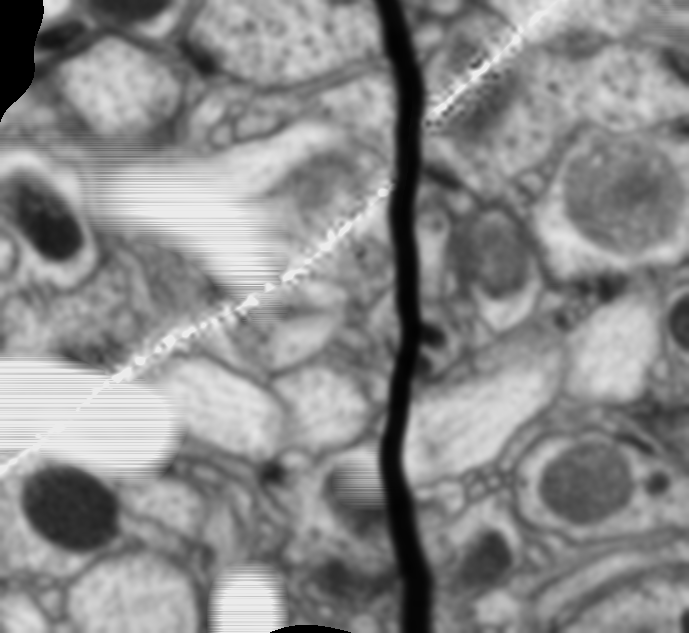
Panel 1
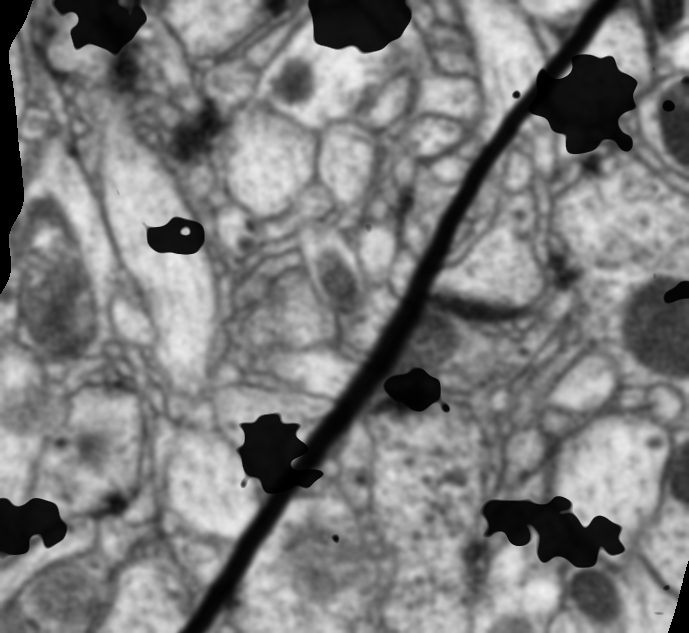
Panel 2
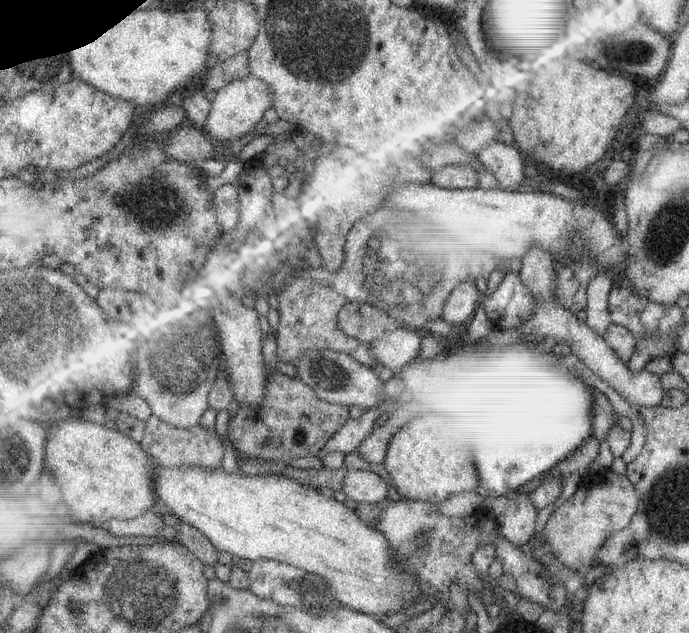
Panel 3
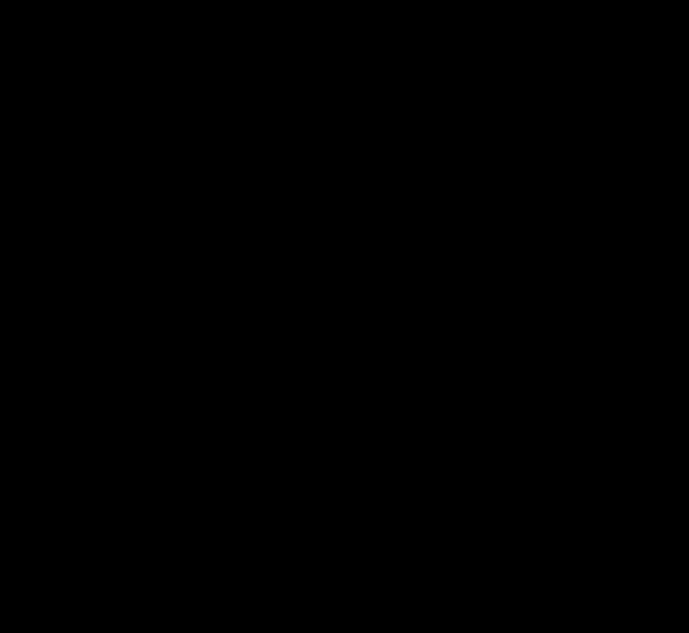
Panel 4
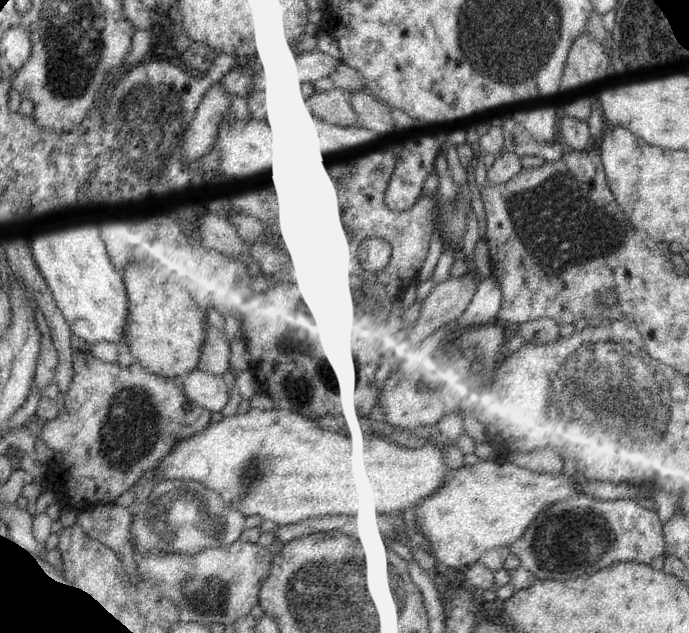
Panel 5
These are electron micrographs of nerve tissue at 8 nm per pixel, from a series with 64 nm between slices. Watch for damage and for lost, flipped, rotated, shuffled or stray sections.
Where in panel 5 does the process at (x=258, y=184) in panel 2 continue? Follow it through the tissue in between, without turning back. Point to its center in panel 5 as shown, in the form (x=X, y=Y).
(x=166, y=330)

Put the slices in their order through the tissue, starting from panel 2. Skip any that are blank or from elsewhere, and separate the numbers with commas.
2, 3, 1, 5

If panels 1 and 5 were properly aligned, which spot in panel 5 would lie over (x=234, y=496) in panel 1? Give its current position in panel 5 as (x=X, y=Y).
(x=42, y=346)

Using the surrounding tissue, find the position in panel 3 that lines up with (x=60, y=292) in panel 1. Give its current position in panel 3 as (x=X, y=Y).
(x=669, y=300)

